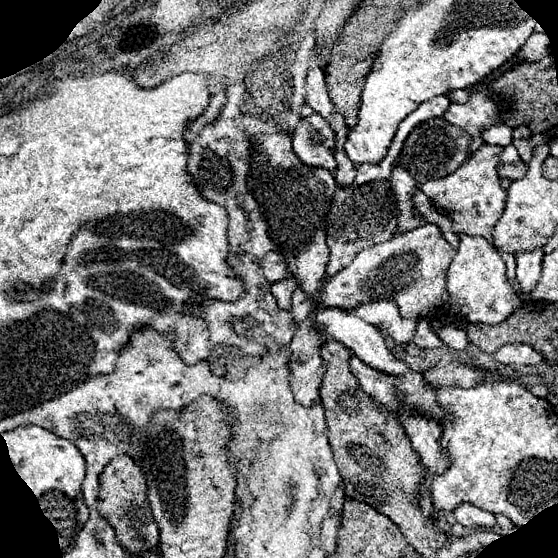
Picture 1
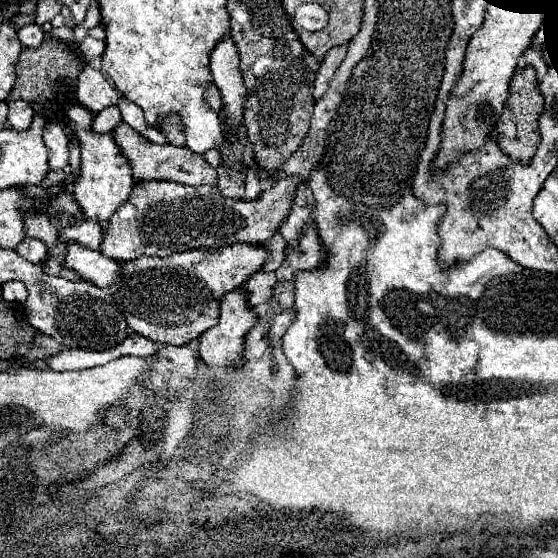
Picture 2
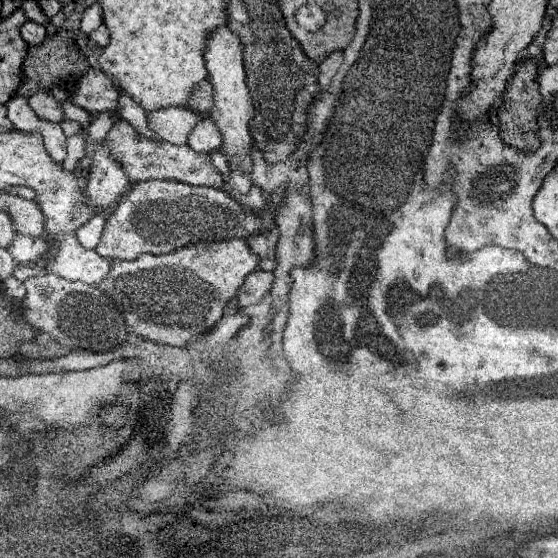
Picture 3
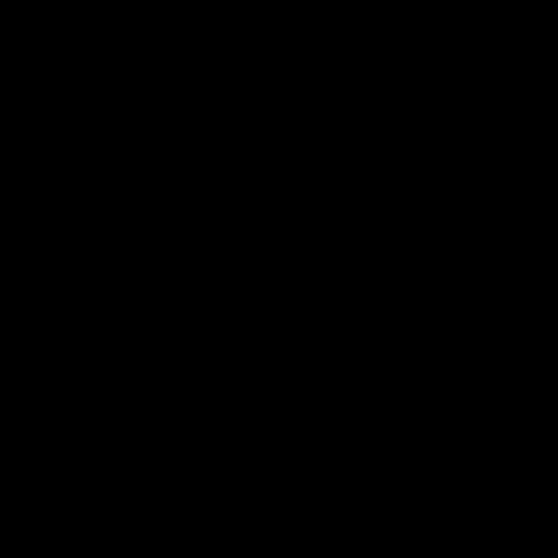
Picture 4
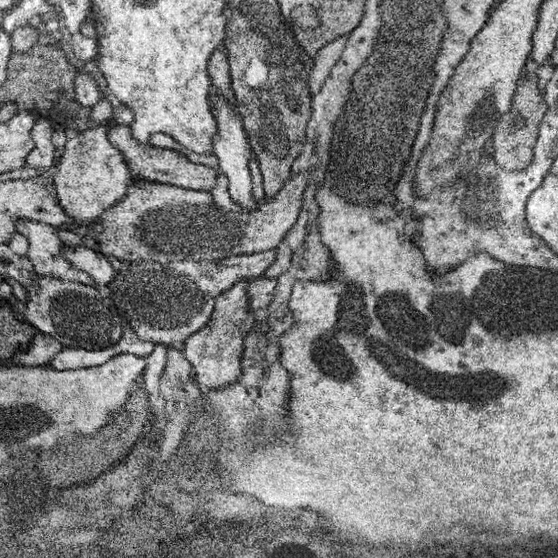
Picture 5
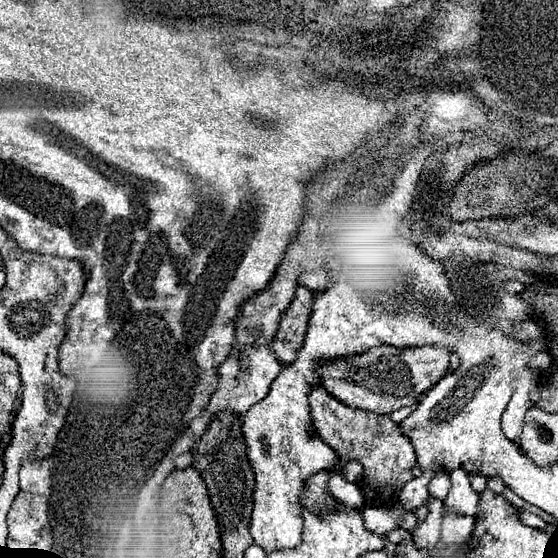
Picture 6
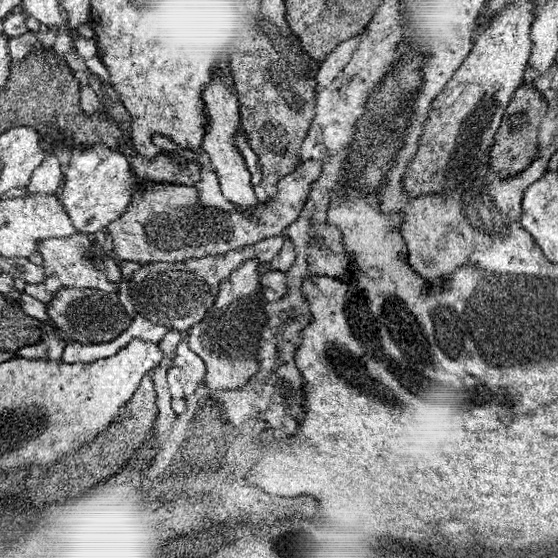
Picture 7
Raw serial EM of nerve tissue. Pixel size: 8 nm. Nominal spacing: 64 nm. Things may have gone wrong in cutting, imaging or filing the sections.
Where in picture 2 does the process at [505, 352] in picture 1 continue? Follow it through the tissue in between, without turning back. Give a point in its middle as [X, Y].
[94, 92]

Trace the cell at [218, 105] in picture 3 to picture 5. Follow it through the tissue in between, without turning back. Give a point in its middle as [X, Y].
[219, 68]

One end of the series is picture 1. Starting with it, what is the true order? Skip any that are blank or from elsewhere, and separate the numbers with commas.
1, 7, 5, 2, 3, 6

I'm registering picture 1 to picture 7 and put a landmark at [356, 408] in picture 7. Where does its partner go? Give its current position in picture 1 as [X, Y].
[148, 196]

